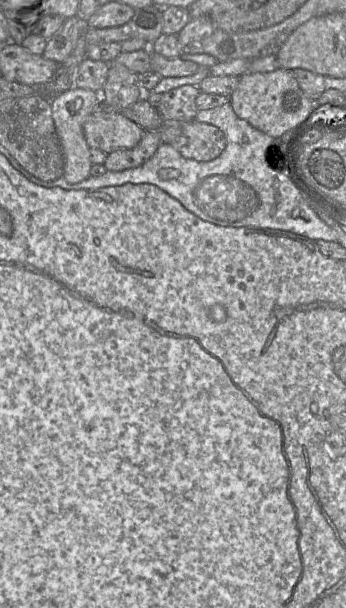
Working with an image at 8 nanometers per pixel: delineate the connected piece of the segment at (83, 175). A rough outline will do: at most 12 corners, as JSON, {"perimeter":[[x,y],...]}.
{"perimeter":[[71,88],[51,100],[64,179],[90,177],[83,125],[101,93]]}

